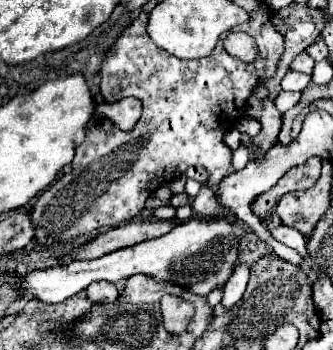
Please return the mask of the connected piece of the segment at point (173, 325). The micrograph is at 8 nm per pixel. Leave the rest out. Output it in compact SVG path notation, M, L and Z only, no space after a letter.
M165 295L160 301L162 323L171 334L181 334L191 321L195 308L191 302L172 295Z

